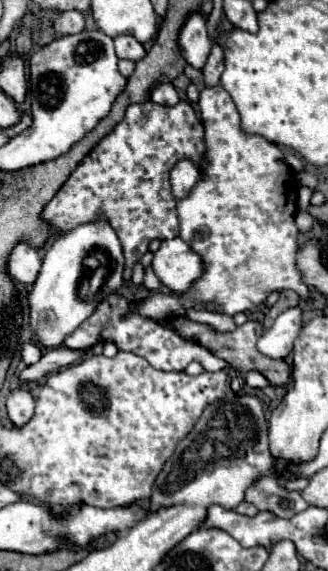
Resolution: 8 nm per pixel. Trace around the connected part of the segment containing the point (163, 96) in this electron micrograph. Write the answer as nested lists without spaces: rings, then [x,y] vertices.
[[[166,83],[166,85],[158,85],[158,87],[152,91],[152,101],[158,103],[158,105],[168,105],[168,107],[172,107],[172,105],[176,105],[180,99],[178,99],[176,89],[174,89],[170,83]]]

